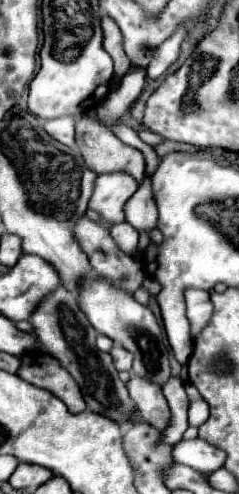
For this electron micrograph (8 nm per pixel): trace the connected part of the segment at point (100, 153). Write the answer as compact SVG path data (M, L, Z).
M94 120L76 122L76 144L90 170L104 174L110 170L126 170L138 182L144 176L144 156L140 150L124 144L110 128Z

